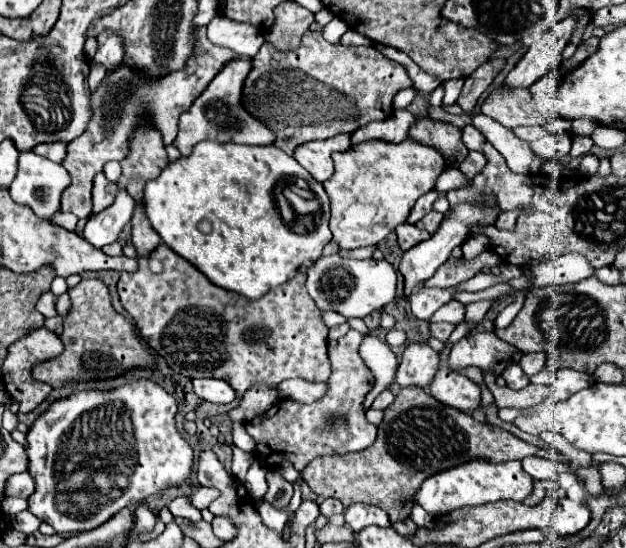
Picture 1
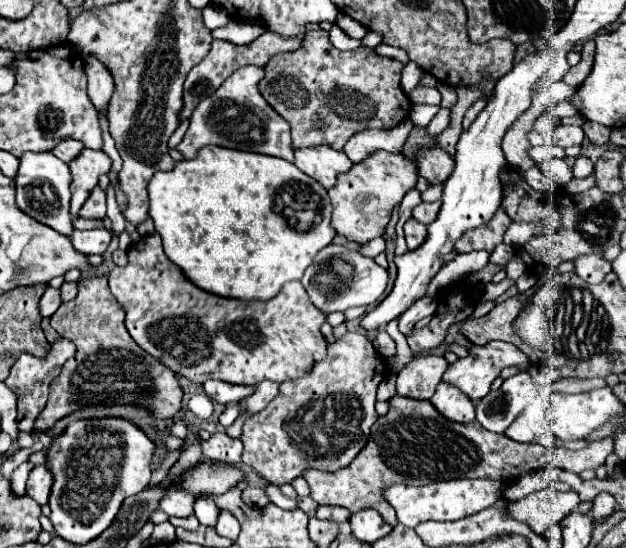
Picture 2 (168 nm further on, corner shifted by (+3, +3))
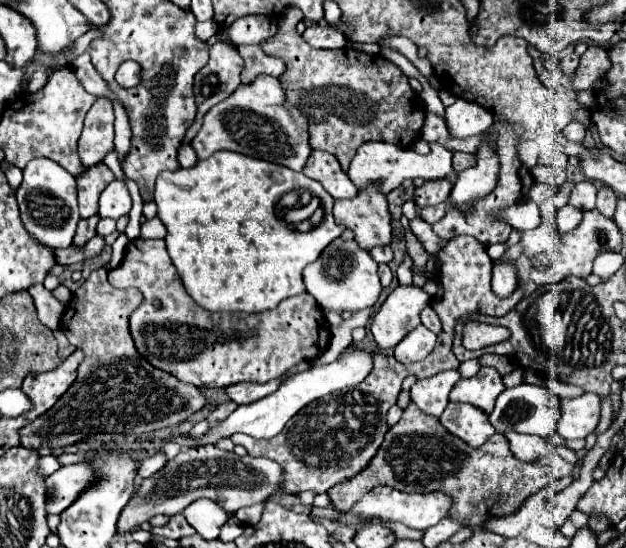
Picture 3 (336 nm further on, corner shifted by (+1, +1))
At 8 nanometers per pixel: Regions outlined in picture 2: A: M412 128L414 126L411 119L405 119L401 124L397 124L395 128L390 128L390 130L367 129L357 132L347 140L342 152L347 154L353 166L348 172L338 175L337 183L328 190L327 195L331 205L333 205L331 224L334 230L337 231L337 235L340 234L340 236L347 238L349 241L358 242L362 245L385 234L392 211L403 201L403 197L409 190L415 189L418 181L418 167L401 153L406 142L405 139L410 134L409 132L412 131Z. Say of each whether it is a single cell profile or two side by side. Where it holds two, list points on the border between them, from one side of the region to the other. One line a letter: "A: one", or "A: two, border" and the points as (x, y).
A: two, border (402, 153), (392, 153), (379, 149), (353, 165)

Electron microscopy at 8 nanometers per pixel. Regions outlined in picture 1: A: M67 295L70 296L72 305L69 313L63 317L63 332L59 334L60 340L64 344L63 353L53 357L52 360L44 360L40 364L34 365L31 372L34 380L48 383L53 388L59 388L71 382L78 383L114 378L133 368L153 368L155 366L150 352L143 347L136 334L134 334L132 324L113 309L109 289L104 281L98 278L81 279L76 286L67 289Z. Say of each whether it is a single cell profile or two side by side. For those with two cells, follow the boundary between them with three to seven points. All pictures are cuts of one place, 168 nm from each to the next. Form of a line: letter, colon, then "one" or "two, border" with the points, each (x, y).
A: one

